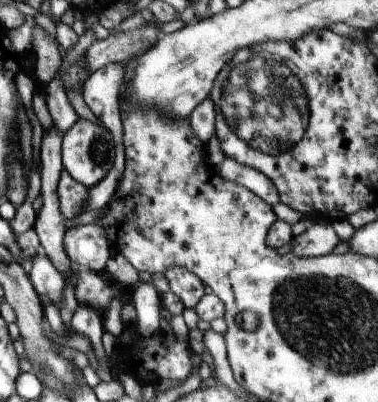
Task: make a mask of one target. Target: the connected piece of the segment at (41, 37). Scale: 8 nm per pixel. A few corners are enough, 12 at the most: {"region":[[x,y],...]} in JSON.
{"region":[[37,25],[31,52],[34,75],[44,88],[60,71],[57,39]]}

